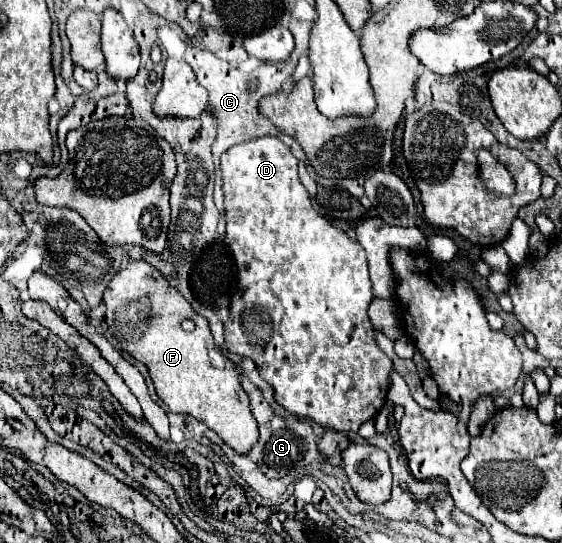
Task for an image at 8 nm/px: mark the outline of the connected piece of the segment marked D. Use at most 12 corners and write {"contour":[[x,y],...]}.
{"contour":[[278,137],[220,157],[224,341],[348,435],[392,361],[366,251]]}

